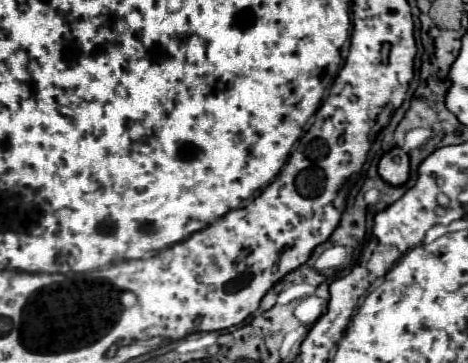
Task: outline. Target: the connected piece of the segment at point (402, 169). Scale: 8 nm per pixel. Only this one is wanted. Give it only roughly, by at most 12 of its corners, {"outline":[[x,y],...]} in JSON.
{"outline":[[390,149],[378,175],[394,187],[408,181],[410,163],[402,149]]}

